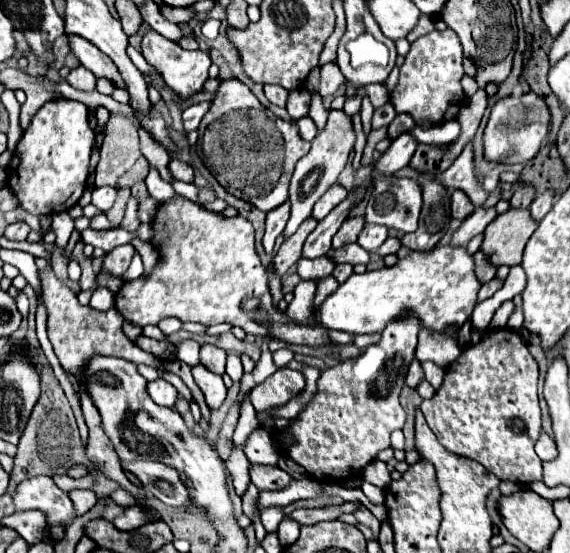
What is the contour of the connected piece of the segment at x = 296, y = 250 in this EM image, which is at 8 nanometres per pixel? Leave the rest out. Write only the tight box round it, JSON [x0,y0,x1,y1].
[274,216,316,276]

